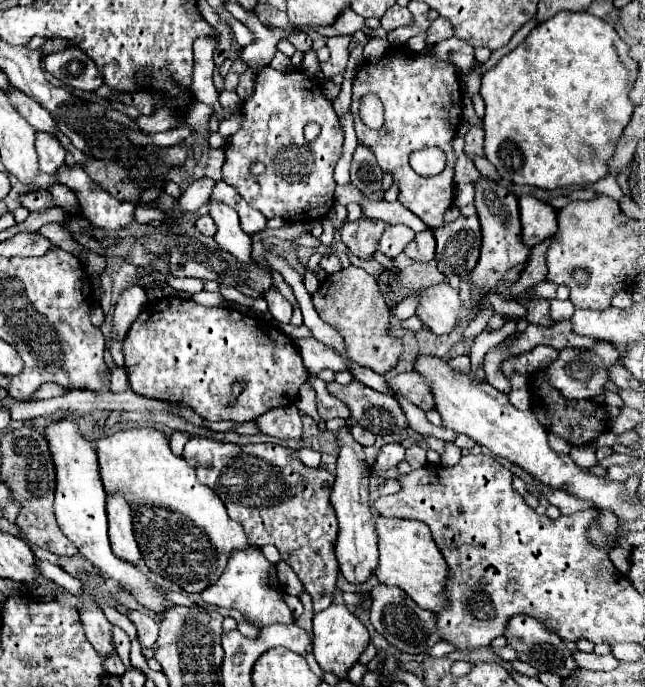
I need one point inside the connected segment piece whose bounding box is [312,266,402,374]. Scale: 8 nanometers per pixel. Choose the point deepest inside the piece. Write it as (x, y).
(349, 300)

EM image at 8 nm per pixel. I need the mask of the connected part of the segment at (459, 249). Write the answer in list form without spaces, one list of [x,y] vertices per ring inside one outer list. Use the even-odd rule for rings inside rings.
[[[460,216],[436,232],[436,262],[442,274],[470,272],[480,256],[480,222],[478,216]]]

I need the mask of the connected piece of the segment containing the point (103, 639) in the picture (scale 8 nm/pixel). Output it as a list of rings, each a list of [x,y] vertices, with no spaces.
[[[84,604],[80,608],[80,618],[86,636],[96,648],[96,652],[104,658],[110,658],[116,652],[116,646],[112,644],[112,624],[104,616],[104,612],[94,604]]]

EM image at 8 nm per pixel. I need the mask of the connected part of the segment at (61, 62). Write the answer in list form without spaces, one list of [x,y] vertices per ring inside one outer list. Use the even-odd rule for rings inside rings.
[[[74,46],[46,56],[44,68],[60,82],[78,90],[96,90],[104,84],[104,78],[96,64]]]

